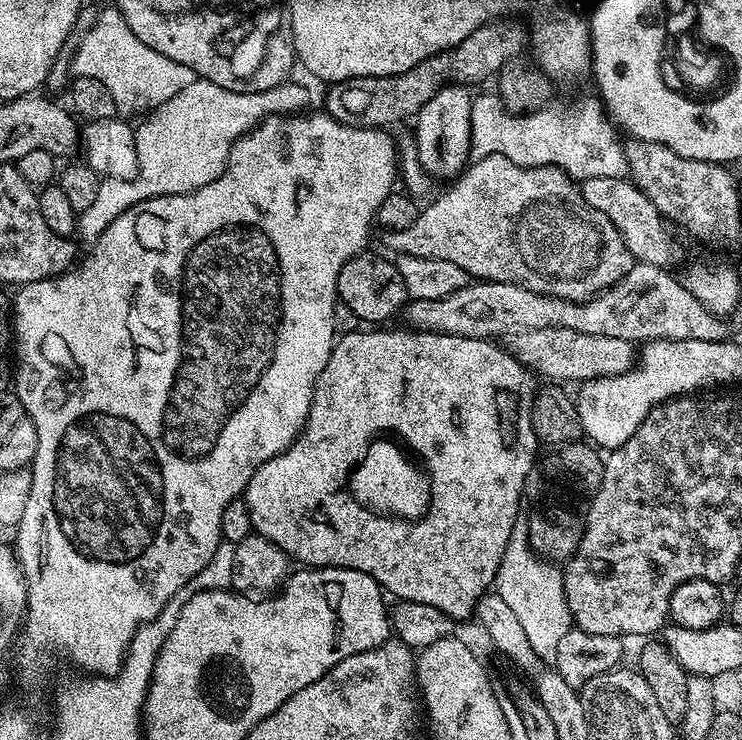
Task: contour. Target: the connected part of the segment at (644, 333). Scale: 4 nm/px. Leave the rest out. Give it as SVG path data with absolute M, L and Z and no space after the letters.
M633 263L632 269L614 286L597 294L593 300L563 300L553 296L542 296L532 292L521 284L506 282L469 282L462 290L454 290L446 298L437 300L413 300L403 309L407 327L418 332L437 332L462 338L486 340L489 338L507 338L514 332L522 330L542 330L543 328L565 328L576 330L582 334L602 334L602 338L622 338L633 342L649 340L697 340L698 342L714 342L725 339L726 332L720 325L721 317L703 304L692 293L687 283L675 280L668 268L659 268L653 264Z

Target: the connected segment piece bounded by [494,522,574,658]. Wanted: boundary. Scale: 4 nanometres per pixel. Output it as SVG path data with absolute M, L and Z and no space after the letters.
M517 522L510 534L510 542L506 542L506 554L502 554L502 562L498 566L494 592L502 598L502 602L506 602L506 606L510 606L510 610L514 610L537 657L555 657L562 634L574 627L564 593L564 574L543 556L536 555L530 546L527 523Z

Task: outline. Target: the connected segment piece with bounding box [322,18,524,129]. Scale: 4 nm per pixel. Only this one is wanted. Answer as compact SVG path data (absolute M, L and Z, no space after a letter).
M500 18L493 19L484 24L474 34L470 34L461 44L456 44L446 52L440 52L436 56L426 58L418 62L405 72L394 72L390 76L355 76L349 80L337 80L331 85L332 88L324 96L323 111L332 116L338 122L349 124L355 128L382 128L387 129L388 124L400 124L411 116L419 117L424 111L426 102L434 98L437 92L445 86L469 86L468 84L480 84L484 79L495 77L496 73L506 66L506 62L517 59L524 48L524 28L520 24L503 24Z

